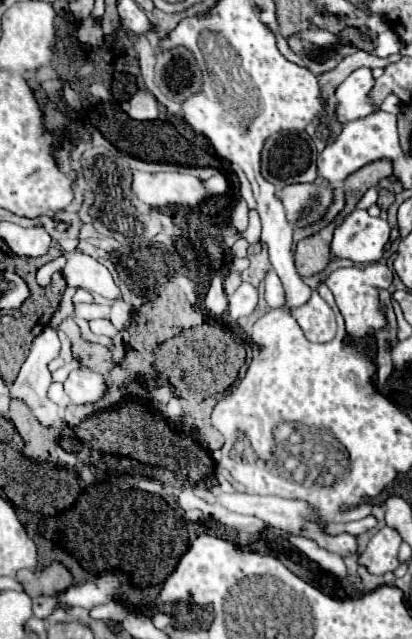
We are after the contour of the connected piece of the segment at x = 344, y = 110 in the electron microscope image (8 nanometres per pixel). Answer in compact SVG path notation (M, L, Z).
M359 68L351 72L335 90L337 104L333 110L333 120L339 124L347 124L357 118L375 114L377 108L369 100L373 84L375 78L371 74L371 68Z

